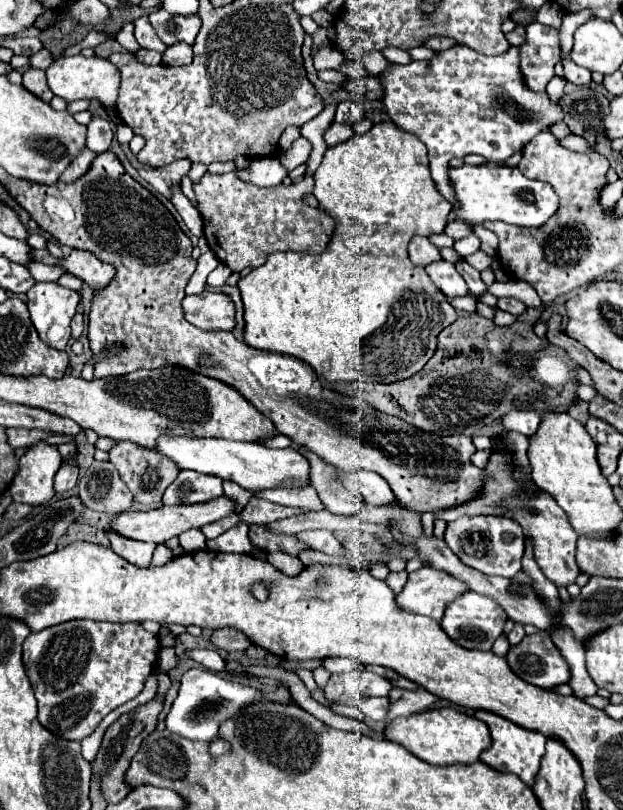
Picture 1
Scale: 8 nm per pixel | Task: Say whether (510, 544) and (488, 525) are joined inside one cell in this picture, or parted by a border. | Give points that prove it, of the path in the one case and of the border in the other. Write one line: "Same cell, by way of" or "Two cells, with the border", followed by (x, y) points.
Same cell, by way of (495, 541)

